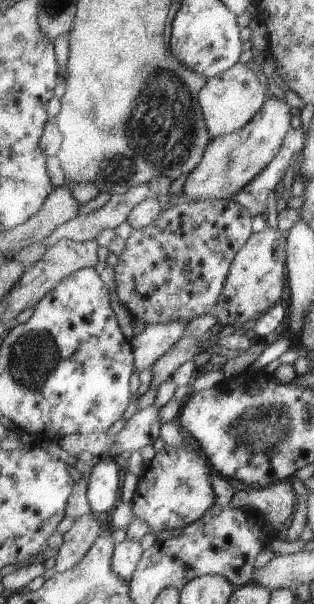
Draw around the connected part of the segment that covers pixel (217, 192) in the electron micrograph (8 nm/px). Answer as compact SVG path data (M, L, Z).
M269 96L267 104L261 108L255 118L237 132L220 136L208 144L201 164L188 174L183 196L189 201L226 200L235 202L235 196L247 188L251 180L255 180L281 152L285 137L291 130L293 112L287 102L275 96Z

